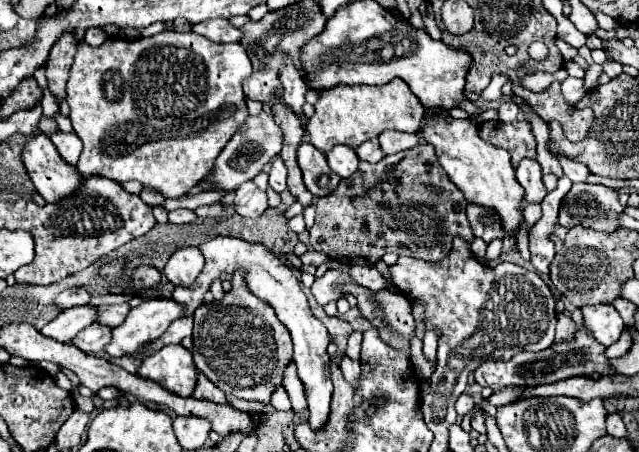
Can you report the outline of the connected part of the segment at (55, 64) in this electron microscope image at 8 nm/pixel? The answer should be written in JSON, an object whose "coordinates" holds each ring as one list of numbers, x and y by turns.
{"coordinates":[[68,32,66,36,60,36,58,44,54,44,54,48,50,50,46,78,48,78,48,88,52,90,52,94,58,96,58,100,66,96,68,70,72,66,78,44,80,44,80,40,74,40,74,32]]}

